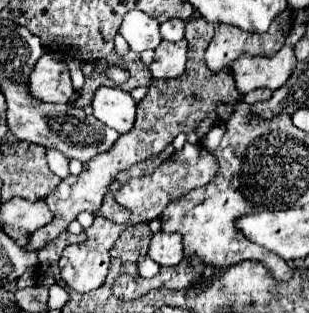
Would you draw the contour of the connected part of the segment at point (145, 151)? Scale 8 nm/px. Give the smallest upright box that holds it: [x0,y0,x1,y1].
[29,17,243,251]

